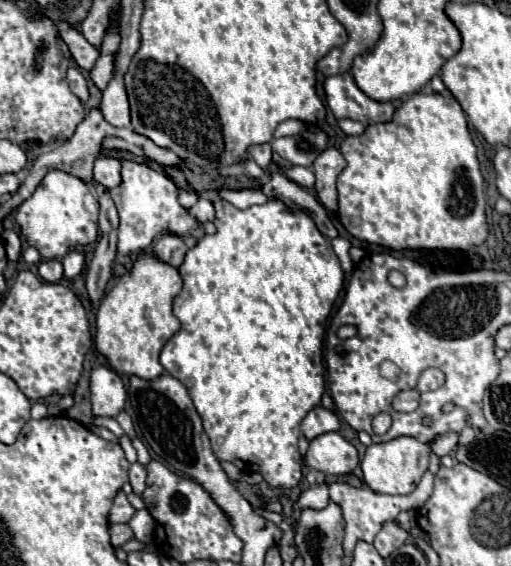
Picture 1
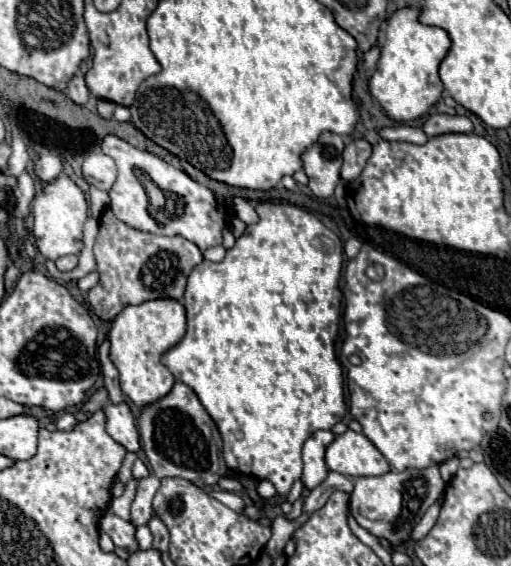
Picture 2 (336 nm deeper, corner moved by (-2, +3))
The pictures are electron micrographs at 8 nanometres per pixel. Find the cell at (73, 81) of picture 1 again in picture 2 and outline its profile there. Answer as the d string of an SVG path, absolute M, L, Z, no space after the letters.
M77 73L77 75L71 79L69 87L65 89L65 95L67 95L71 101L75 101L77 105L85 105L85 103L87 103L87 99L89 99L89 89L87 89L85 75L83 75L83 73Z

